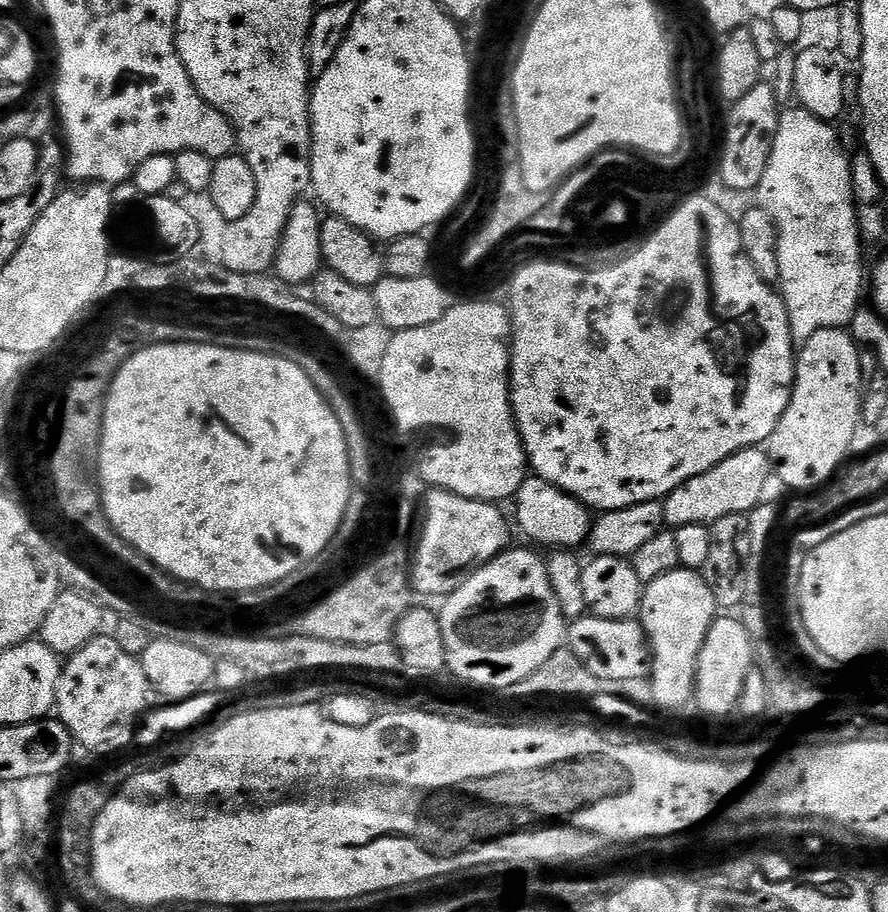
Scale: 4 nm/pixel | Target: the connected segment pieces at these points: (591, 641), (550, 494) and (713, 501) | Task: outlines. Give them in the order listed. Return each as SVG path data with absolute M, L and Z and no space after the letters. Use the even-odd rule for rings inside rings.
M585 614L571 621L567 647L598 678L635 682L649 675L650 649L644 629L635 619L607 620L593 614Z
M526 478L514 497L516 524L520 532L533 545L547 550L576 550L587 541L594 523L594 516L582 501L555 488L539 478ZM536 543L536 544L535 544ZM544 547L544 548L543 548Z
M753 446L733 451L733 456L725 455L706 474L690 478L678 490L664 497L664 523L673 529L691 524L710 526L718 518L730 514L749 513L765 499L764 487L770 480L768 453L763 447Z

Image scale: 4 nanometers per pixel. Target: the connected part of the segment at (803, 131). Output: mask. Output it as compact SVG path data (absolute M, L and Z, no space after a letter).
M793 106L783 109L773 147L786 152L786 170L778 174L778 186L762 186L770 164L760 164L760 172L752 180L740 180L729 189L756 191L756 206L774 222L778 254L778 288L789 314L793 337L806 338L820 328L847 329L856 309L861 307L862 288L866 286L866 268L862 266L862 237L858 205L852 192L852 160L840 145L840 136L831 123L820 120L806 109Z

